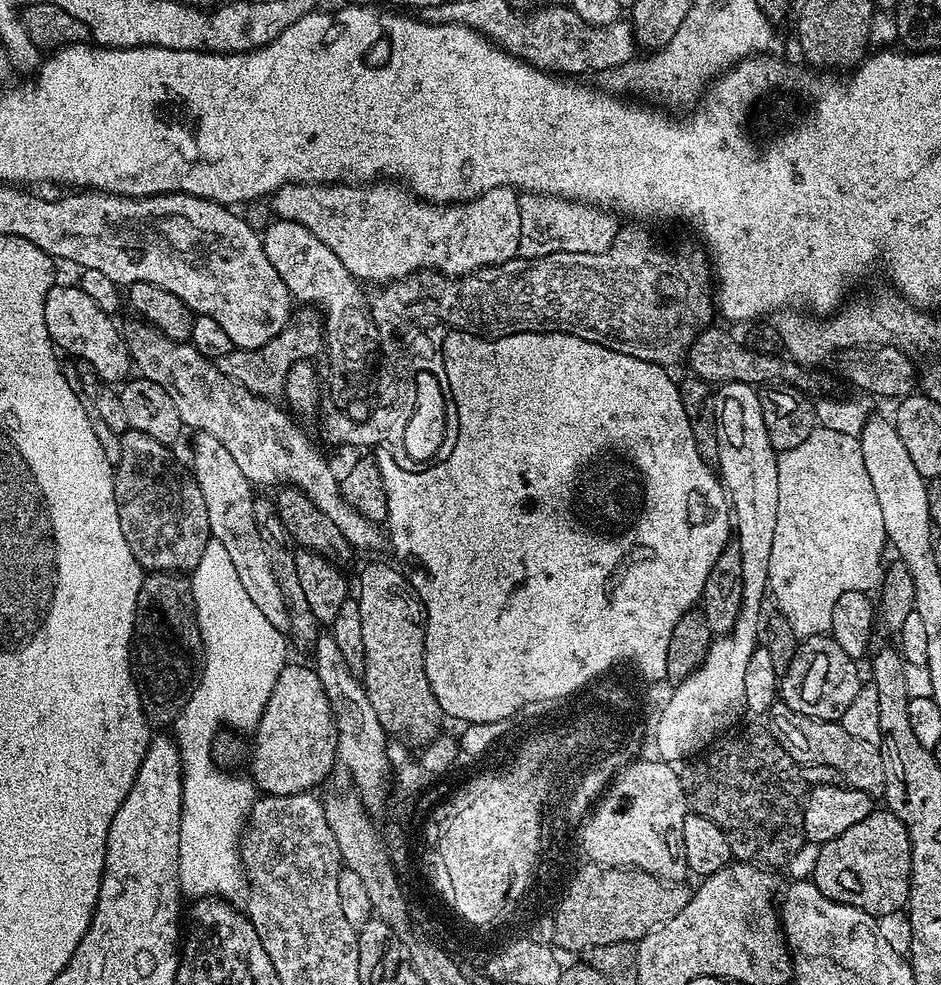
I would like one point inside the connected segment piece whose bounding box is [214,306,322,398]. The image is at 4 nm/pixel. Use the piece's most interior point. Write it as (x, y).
(261, 369)

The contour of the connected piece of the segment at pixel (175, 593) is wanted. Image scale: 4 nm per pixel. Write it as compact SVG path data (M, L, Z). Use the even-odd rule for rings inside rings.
M174 572L145 575L140 582L136 622L132 625L130 659L142 710L149 725L175 725L180 711L196 689L198 658L203 654L204 639L196 623L191 579Z

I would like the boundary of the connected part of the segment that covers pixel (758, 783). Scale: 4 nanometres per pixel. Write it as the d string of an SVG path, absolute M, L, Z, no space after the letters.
M740 704L739 718L728 720L728 725L720 732L712 732L700 748L684 752L673 764L682 782L683 794L686 796L689 811L708 818L724 832L728 833L733 857L743 863L758 866L778 866L792 859L805 845L804 838L804 802L806 787L802 778L801 767L790 757L785 748L778 743L769 727L750 724L744 728L742 719L747 717L747 707Z

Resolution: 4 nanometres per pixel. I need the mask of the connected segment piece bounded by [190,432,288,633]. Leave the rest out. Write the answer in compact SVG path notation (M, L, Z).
M205 432L195 433L192 440L192 464L190 471L194 479L198 482L198 490L202 490L202 498L206 502L206 518L210 522L212 531L211 539L222 542L222 547L226 549L226 554L230 554L230 562L234 562L234 571L238 574L238 582L242 582L242 587L246 589L246 595L252 599L254 606L262 610L262 615L270 621L270 626L274 626L279 632L288 632L288 611L286 610L286 600L282 598L282 590L278 590L278 581L274 578L274 569L270 566L270 558L264 549L262 534L256 525L254 518L254 485L248 481L246 474L234 462L234 457L226 451L226 446L218 442L218 438L213 438Z

